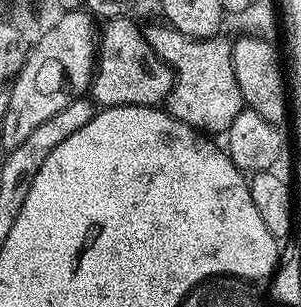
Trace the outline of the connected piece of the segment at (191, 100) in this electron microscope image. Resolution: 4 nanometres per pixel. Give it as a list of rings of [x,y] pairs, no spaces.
[[[168,24],[145,26],[147,44],[173,71],[173,87],[167,99],[168,113],[209,136],[224,135],[243,109],[239,80],[235,80],[233,43],[227,37],[188,38]]]

